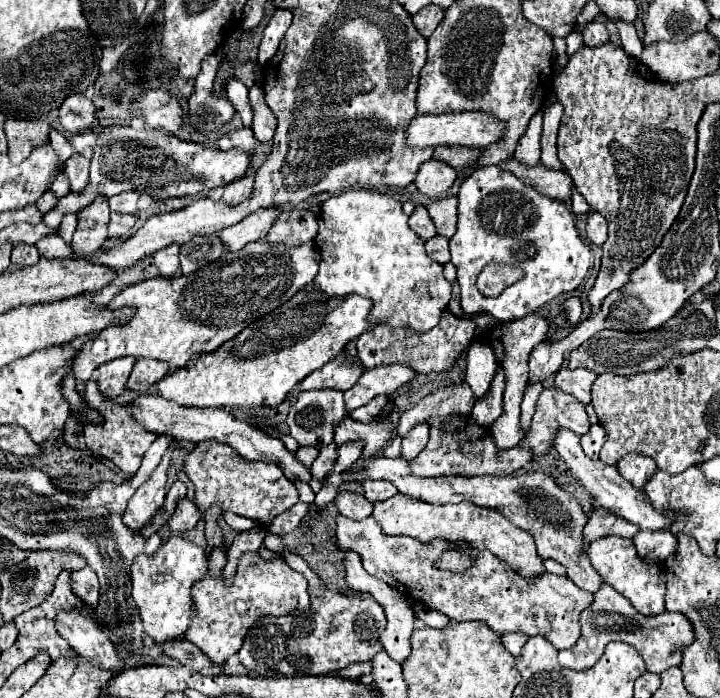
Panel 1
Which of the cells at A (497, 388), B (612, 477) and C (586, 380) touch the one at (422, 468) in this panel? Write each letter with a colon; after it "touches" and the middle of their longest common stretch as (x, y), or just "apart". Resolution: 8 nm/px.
A: touches (477, 422)
B: touches (567, 429)
C: touches (570, 394)

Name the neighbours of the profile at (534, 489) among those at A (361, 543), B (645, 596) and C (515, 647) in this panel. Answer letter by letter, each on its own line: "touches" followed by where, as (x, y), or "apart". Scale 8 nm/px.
A: touches (577, 585)
B: touches (593, 565)
C: apart

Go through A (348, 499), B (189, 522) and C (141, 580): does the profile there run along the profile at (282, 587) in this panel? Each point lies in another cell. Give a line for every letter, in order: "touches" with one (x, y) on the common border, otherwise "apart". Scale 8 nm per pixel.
A: apart
B: apart
C: touches (192, 604)

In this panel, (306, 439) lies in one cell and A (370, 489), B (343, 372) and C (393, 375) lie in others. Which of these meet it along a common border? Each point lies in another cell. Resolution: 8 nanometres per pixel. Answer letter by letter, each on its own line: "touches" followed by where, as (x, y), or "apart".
A: apart
B: touches (323, 388)
C: touches (344, 402)

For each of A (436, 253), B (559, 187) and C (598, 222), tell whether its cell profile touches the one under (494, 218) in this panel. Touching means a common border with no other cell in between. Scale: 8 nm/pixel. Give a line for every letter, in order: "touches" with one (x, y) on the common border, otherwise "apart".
A: touches (449, 250)
B: touches (529, 185)
C: touches (588, 241)

